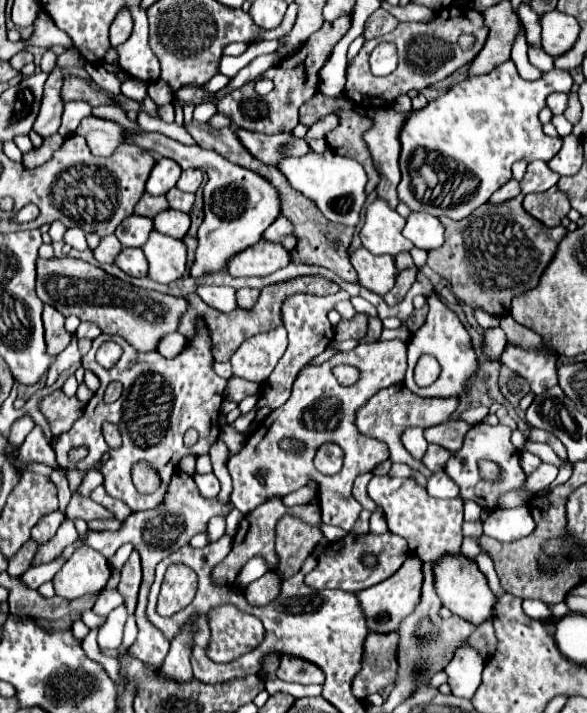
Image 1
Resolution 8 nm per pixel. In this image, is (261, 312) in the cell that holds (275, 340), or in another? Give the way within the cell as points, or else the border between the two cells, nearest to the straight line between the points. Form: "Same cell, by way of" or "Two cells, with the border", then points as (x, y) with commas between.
Two cells, with the border (229, 362), (236, 349), (246, 339), (283, 326)

